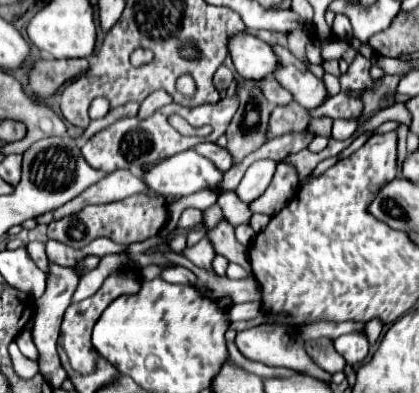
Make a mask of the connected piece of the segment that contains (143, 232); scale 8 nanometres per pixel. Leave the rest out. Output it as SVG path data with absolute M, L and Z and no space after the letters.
M131 195L123 201L107 203L107 205L89 205L83 207L79 213L63 217L59 221L49 223L47 237L69 247L81 249L89 245L97 237L109 237L115 243L137 243L149 237L155 237L167 221L167 203L161 195Z

